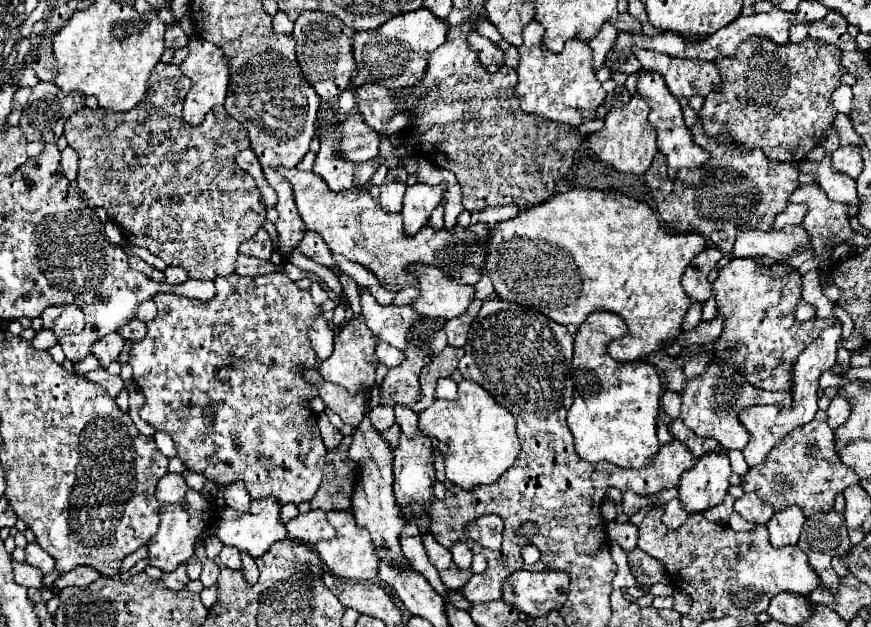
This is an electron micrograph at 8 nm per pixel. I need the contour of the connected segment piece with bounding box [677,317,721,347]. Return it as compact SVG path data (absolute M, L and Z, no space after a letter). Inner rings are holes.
M713 319L709 323L699 323L693 331L685 331L677 337L677 343L683 347L689 345L709 345L717 339L717 335L721 335L721 319Z

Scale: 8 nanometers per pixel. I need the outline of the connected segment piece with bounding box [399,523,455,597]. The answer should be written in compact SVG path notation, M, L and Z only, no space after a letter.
M405 523L403 531L401 531L401 537L399 537L399 543L401 543L401 551L403 555L413 563L413 569L417 573L421 573L437 591L444 591L443 596L451 595L454 591L447 591L437 575L437 569L429 563L427 559L427 553L425 553L425 547L423 547L423 539L419 535L419 529L415 523Z

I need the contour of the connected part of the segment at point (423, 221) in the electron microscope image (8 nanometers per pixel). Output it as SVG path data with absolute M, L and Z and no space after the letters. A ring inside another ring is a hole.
M417 183L407 189L405 201L403 201L403 211L401 211L407 235L419 233L419 229L429 223L429 217L431 217L433 209L441 203L443 193L445 193L445 185Z

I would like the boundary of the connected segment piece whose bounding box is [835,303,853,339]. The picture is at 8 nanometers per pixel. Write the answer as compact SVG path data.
M835 303L835 317L841 319L841 339L851 337L851 333L853 333L853 319L843 309L839 309L837 303Z

